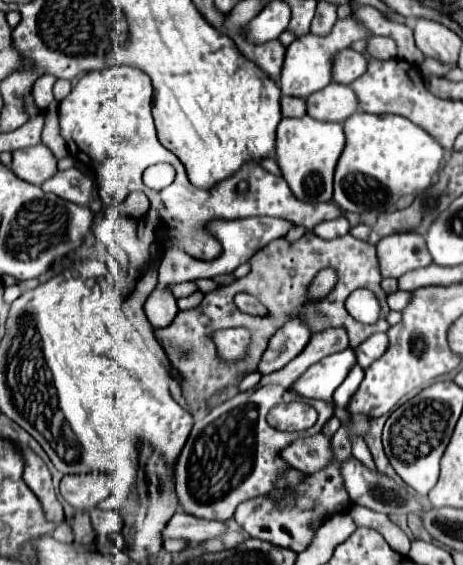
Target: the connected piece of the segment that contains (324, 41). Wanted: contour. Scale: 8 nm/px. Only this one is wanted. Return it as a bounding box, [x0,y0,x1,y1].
[280,18,370,98]

